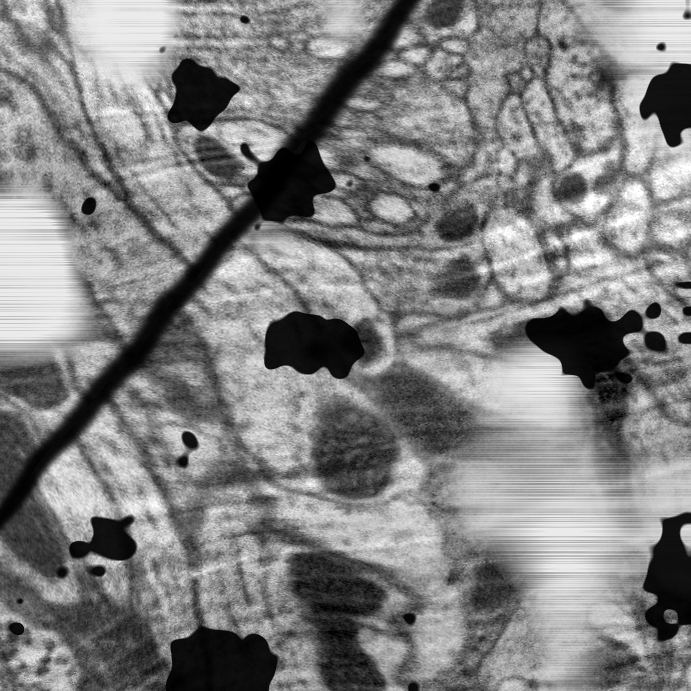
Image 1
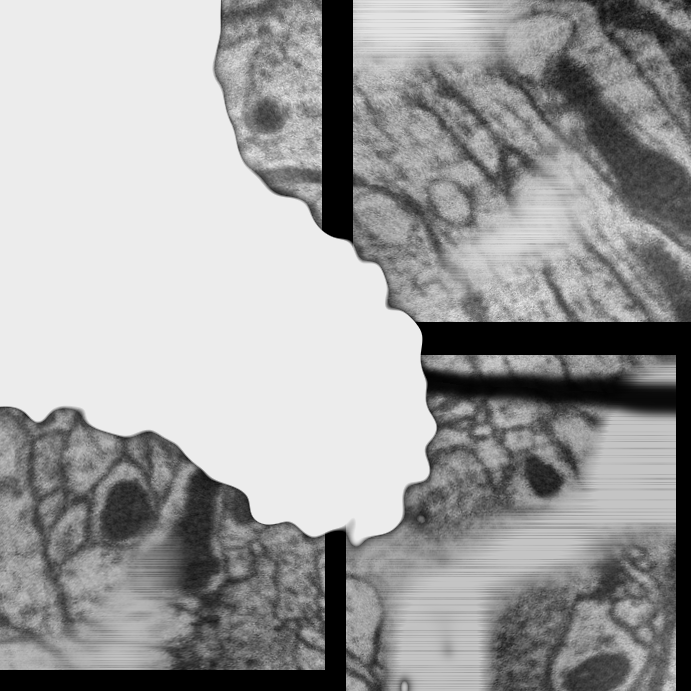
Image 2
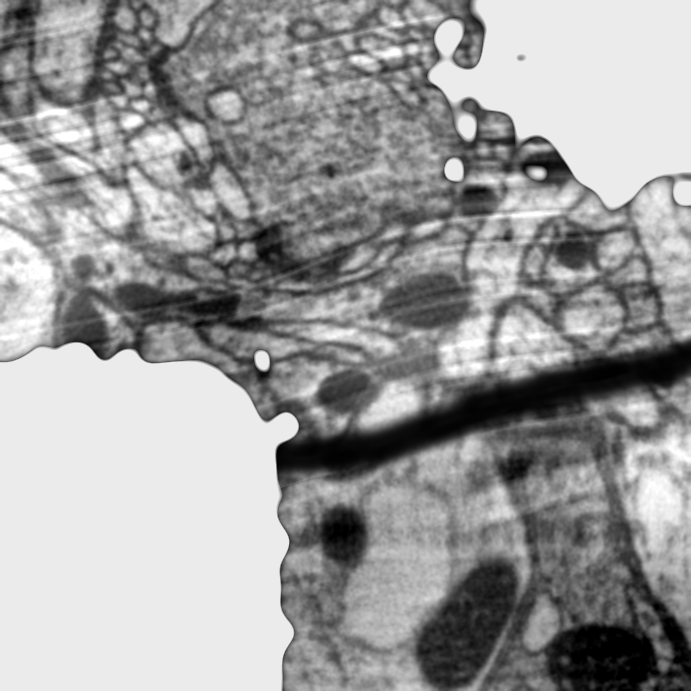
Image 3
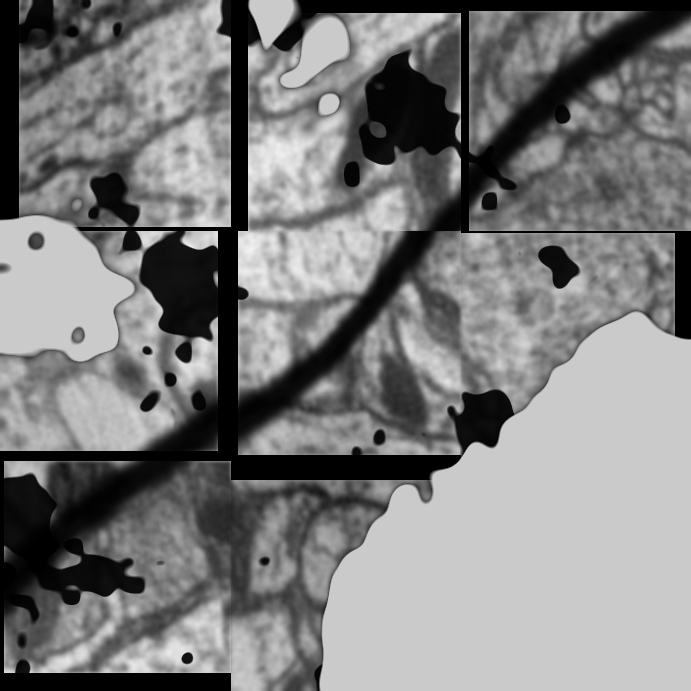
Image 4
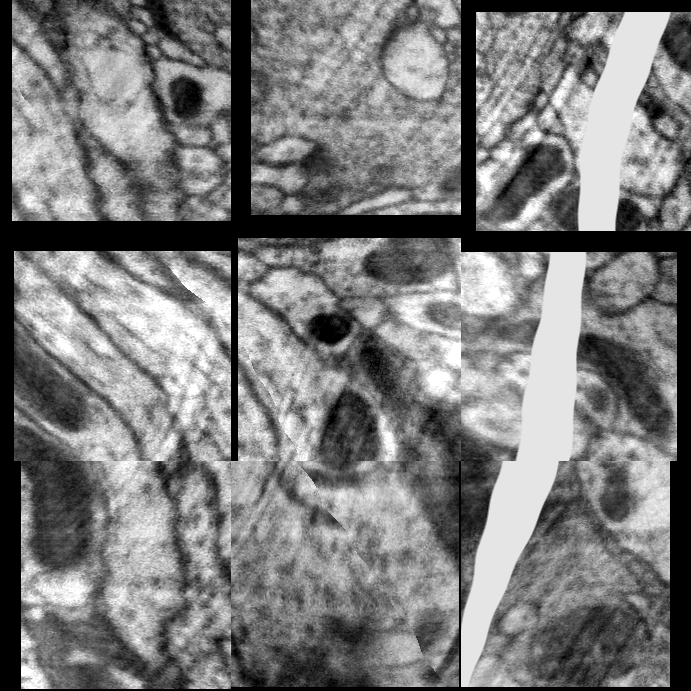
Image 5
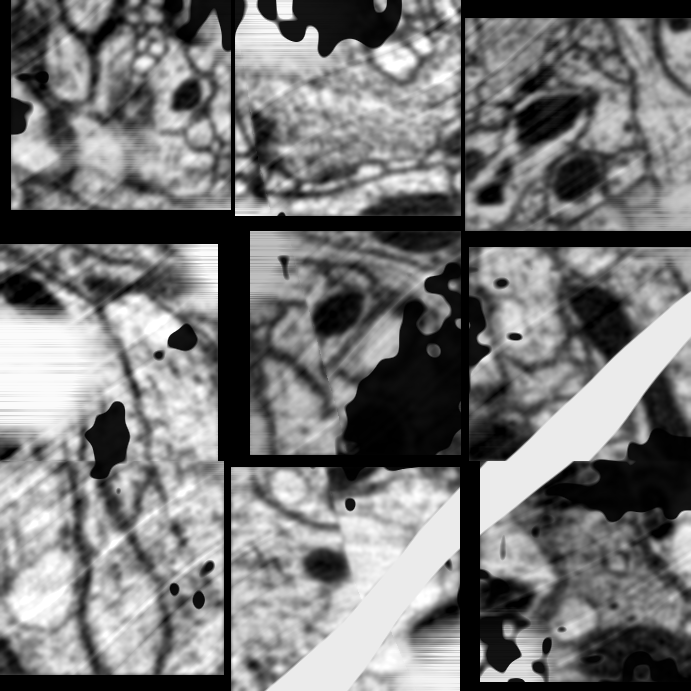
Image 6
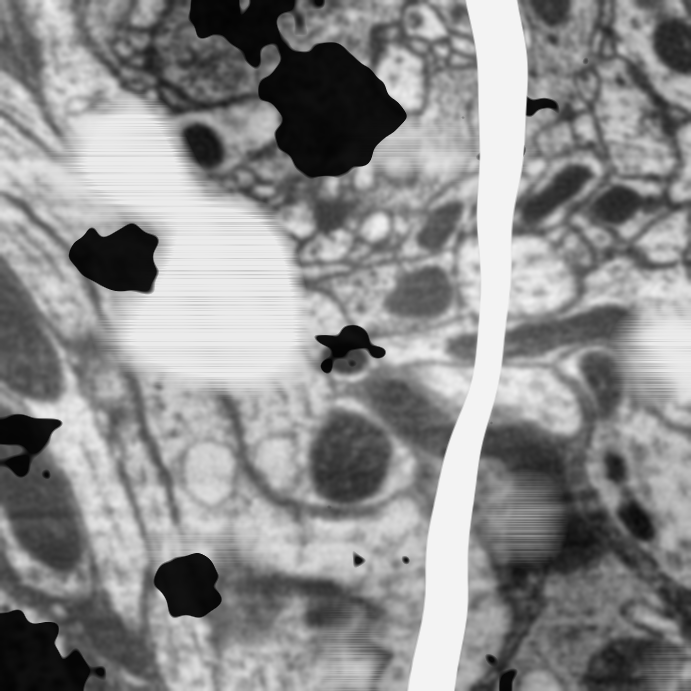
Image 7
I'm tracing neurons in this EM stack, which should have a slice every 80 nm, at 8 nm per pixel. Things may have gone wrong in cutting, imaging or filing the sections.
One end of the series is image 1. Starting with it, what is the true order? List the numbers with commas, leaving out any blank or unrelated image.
1, 7, 5, 2, 6, 3, 4

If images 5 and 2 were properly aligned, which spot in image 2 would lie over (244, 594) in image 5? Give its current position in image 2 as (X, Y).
(383, 100)

